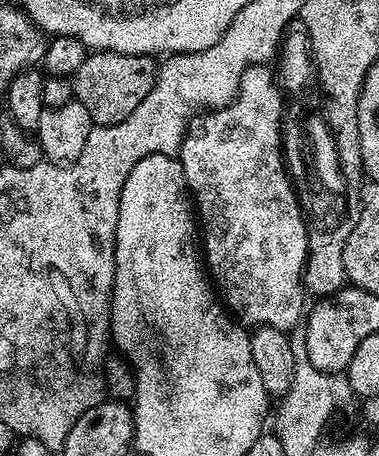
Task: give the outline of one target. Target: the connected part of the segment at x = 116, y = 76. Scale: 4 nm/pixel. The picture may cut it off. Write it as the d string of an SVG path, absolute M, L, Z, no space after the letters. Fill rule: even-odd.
M95 51L86 54L83 65L71 77L73 80L73 93L76 102L91 113L94 124L99 127L110 127L121 123L131 113L143 97L151 93L157 80L159 63L151 55L120 55L114 51Z

